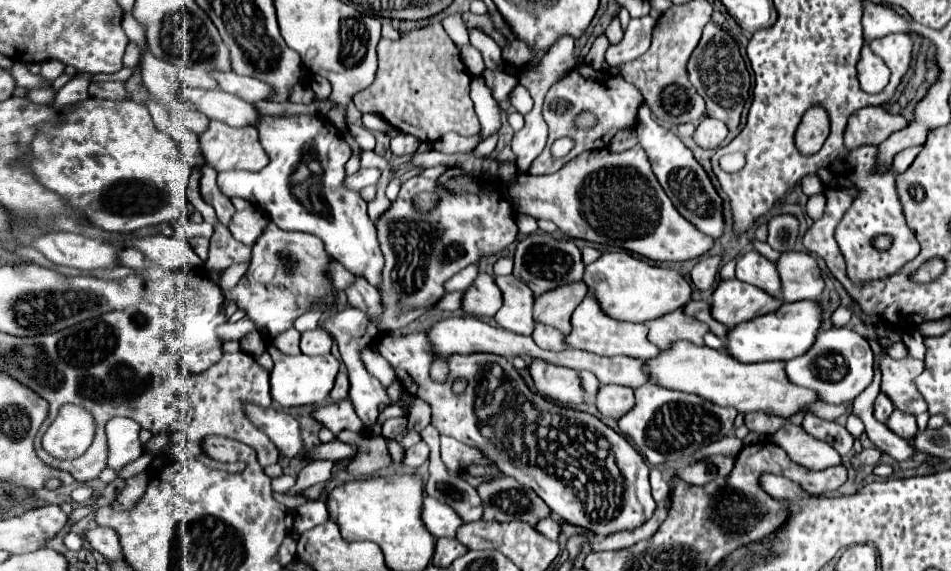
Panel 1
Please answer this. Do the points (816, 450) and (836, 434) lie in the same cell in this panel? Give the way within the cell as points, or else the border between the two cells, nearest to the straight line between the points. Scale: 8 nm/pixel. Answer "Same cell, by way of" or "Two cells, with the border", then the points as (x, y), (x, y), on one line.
Two cells, with the border (801, 424), (801, 426), (812, 437), (825, 441), (831, 448), (834, 448), (841, 455), (841, 457)

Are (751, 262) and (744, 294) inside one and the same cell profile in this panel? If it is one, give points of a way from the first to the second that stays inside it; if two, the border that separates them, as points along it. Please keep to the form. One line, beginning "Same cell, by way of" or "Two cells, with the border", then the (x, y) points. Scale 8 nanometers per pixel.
Two cells, with the border (736, 278), (744, 283), (752, 284), (754, 287), (762, 289), (762, 291), (774, 297), (781, 298)

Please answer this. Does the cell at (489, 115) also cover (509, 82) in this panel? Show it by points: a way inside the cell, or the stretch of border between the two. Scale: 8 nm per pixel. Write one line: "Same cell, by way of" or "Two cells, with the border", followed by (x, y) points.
Two cells, with the border (481, 78), (484, 78), (486, 85), (492, 90), (492, 95), (494, 96), (494, 99), (496, 99), (496, 101), (498, 101), (499, 103)

